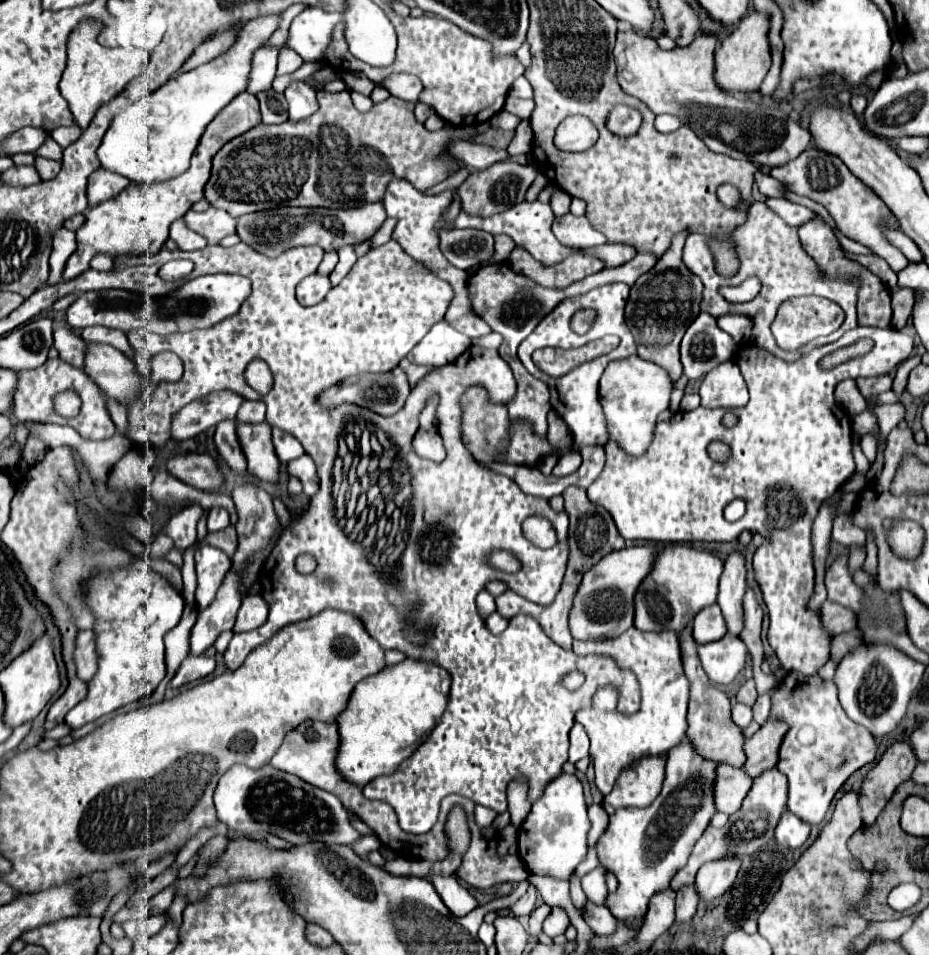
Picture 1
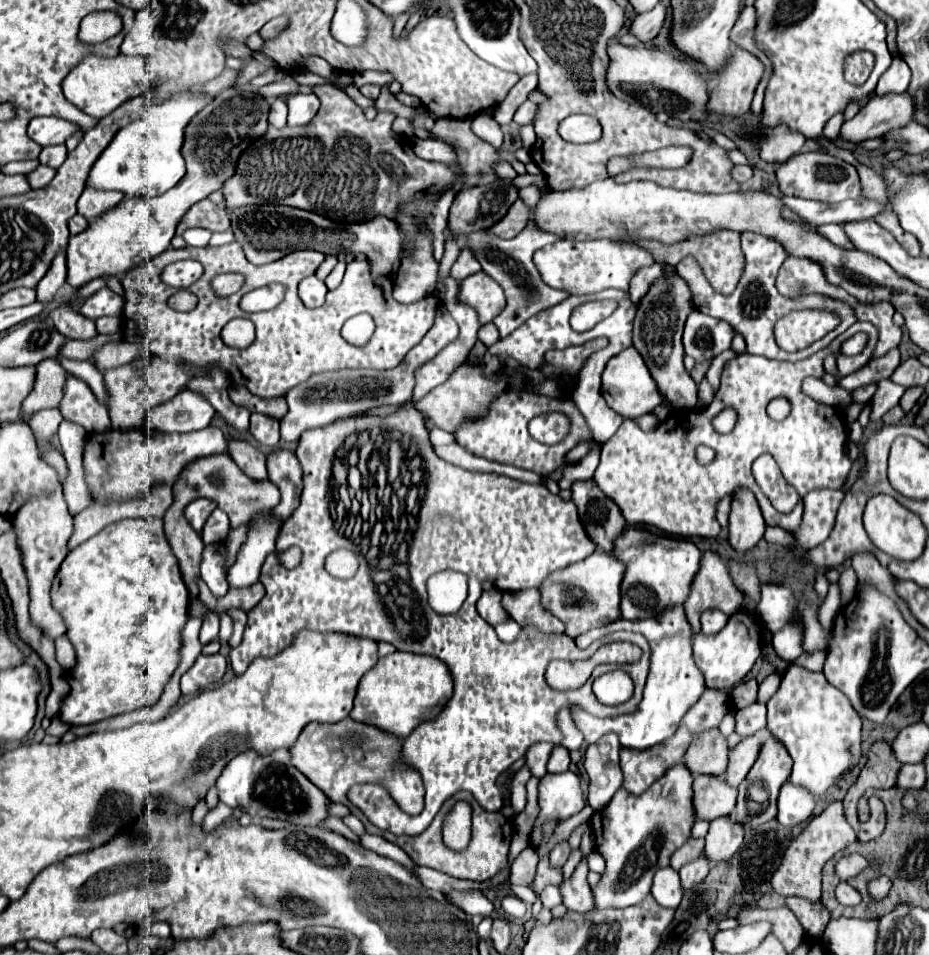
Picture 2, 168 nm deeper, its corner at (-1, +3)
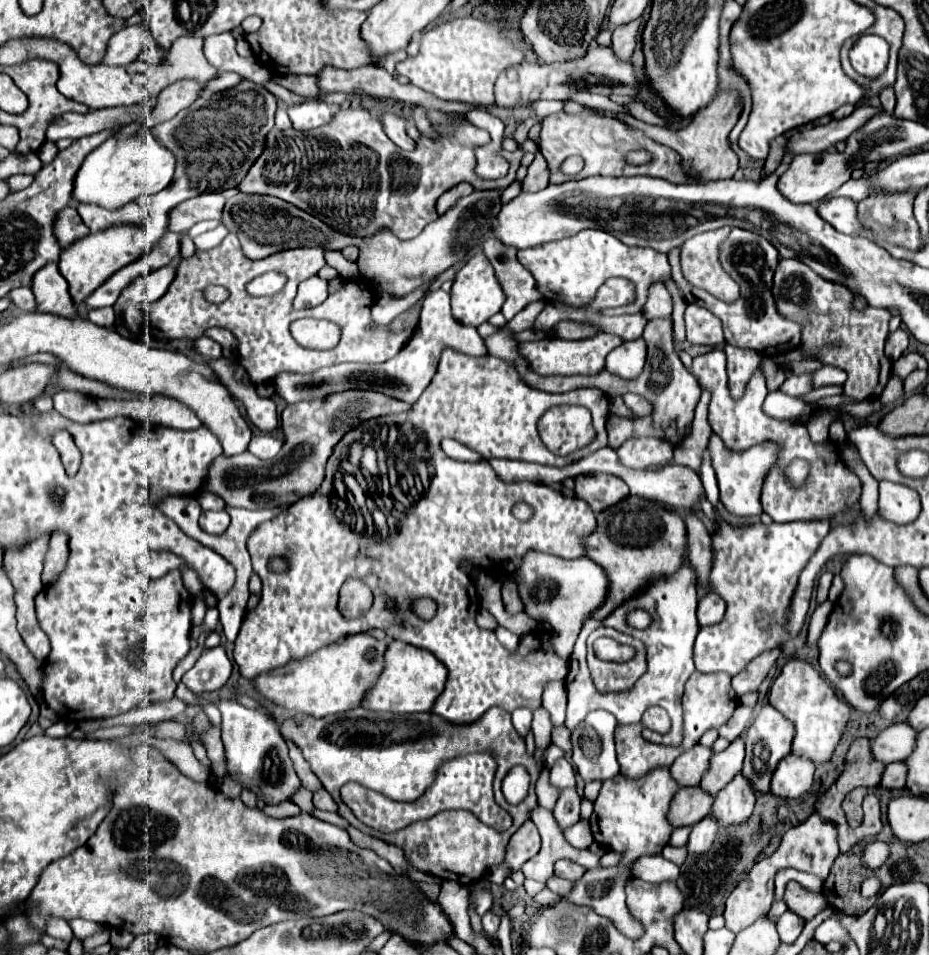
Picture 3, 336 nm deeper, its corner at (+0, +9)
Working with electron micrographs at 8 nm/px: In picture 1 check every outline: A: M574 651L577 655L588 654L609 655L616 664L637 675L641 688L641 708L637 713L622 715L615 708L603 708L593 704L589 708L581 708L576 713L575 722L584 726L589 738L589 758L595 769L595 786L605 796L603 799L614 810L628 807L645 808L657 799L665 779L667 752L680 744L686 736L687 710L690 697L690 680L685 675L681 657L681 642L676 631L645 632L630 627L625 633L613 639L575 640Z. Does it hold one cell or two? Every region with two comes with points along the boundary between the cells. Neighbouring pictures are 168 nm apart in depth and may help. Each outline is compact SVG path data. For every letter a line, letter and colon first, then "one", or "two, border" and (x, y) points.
A: two, border (666, 754), (643, 756), (634, 761), (618, 775), (611, 791), (605, 796)

